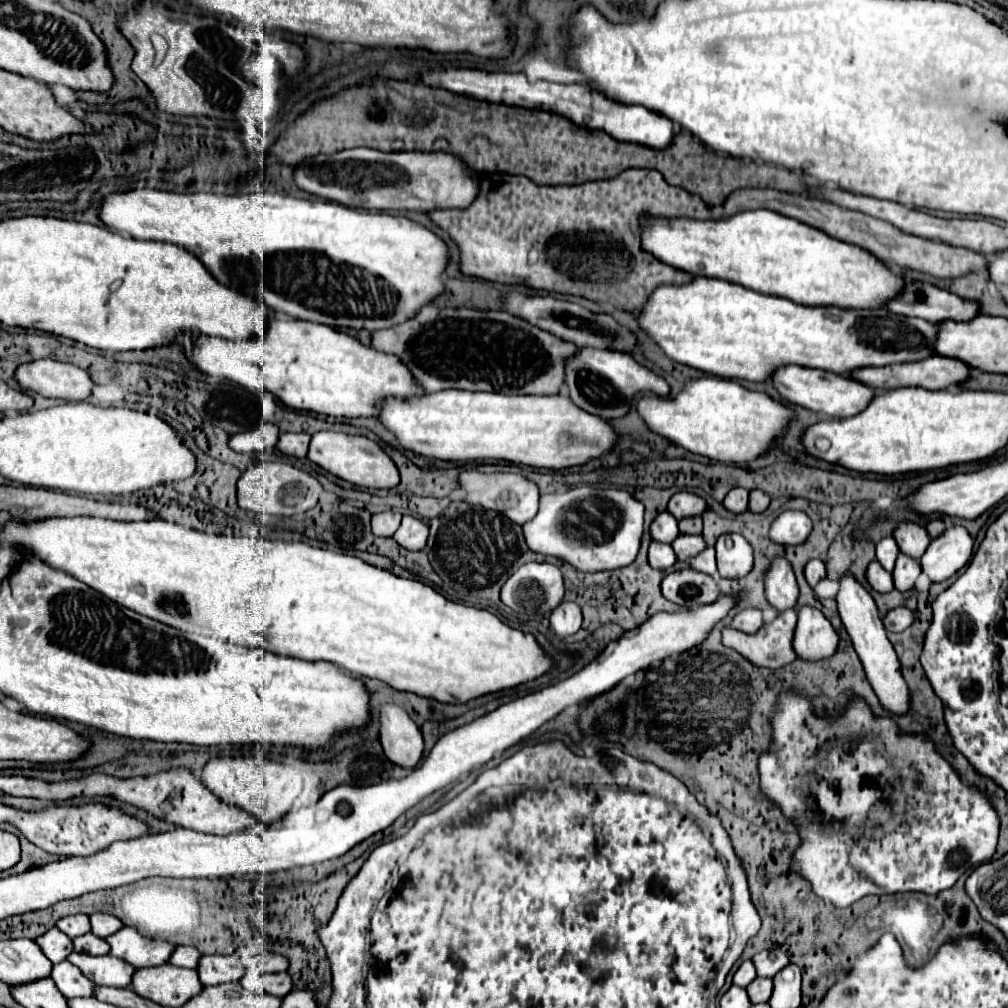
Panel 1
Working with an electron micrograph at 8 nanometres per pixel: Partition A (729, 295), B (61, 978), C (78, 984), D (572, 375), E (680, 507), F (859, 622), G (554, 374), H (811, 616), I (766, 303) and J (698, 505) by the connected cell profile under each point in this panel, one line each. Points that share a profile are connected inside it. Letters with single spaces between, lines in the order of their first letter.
A I
B C
D
E J
F
G
H

